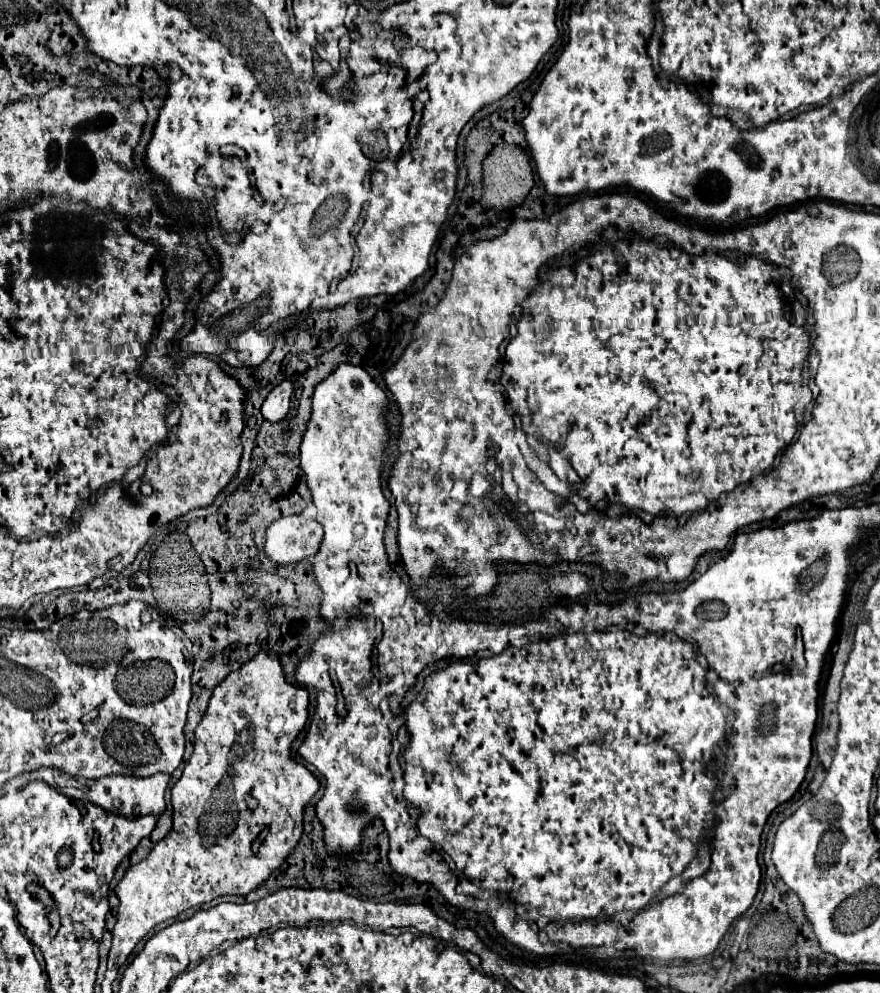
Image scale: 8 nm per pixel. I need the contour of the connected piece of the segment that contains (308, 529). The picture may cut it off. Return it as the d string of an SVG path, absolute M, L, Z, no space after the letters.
M288 515L272 521L264 537L264 553L270 561L298 563L306 555L316 555L324 531L312 517Z

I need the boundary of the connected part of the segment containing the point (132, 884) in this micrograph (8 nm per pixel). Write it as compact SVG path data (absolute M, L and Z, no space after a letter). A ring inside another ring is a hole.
M258 653L252 661L248 661L248 665L232 671L220 685L216 685L208 709L196 727L194 753L182 777L172 787L174 827L150 851L146 861L132 865L124 873L114 889L120 899L120 907L116 925L112 929L114 939L108 955L108 973L112 973L112 977L118 975L116 953L132 953L136 943L144 939L156 925L220 895L248 895L290 855L302 837L304 805L320 787L318 779L304 765L296 765L296 761L290 757L290 745L304 729L306 719L308 691L304 687L294 687L284 679L280 661L278 657L272 657L272 653ZM264 825L268 825L266 849L254 855L252 841L258 837Z

